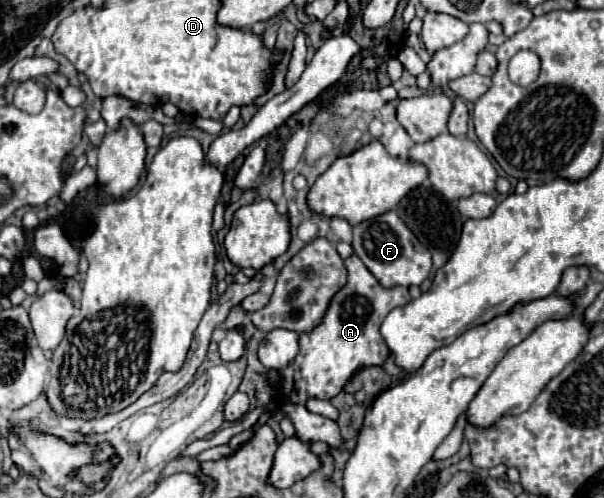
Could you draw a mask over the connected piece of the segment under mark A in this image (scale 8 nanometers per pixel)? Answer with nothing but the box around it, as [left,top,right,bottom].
[280,255,410,405]

